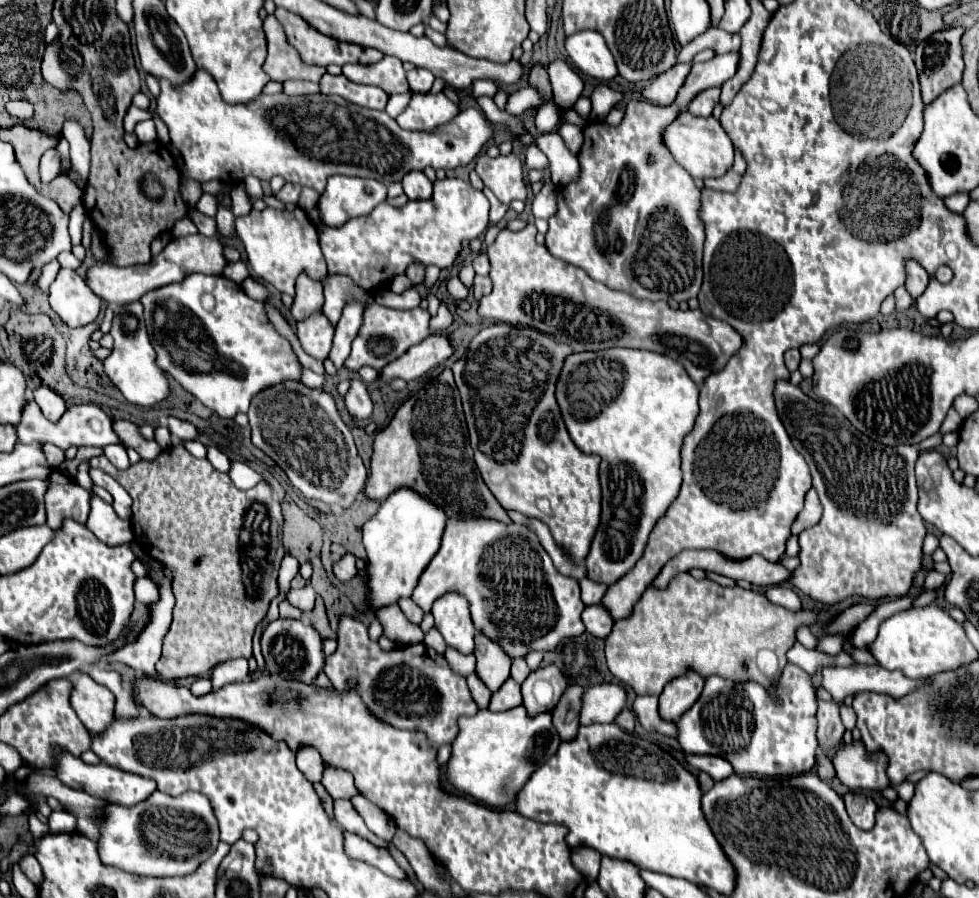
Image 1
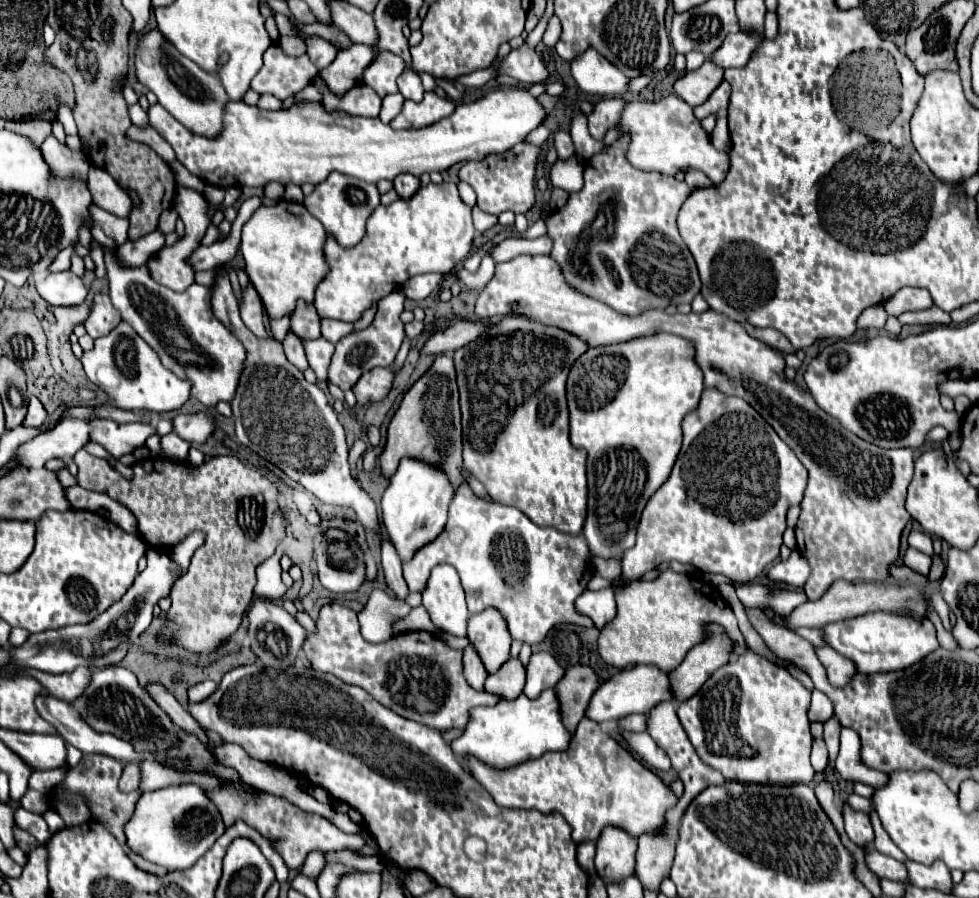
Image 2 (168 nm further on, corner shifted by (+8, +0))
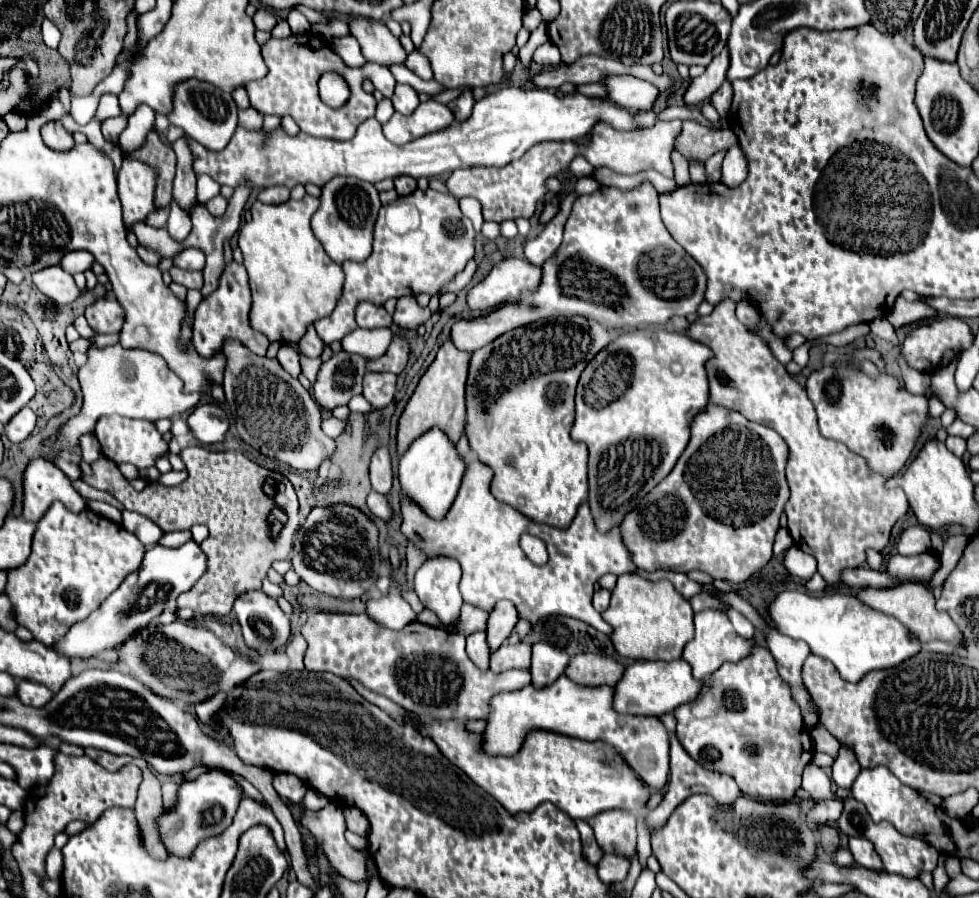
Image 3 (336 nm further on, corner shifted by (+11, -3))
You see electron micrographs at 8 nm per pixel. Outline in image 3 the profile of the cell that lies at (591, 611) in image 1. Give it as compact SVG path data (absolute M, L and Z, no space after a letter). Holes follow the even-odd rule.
M599 588L599 590L595 592L595 596L593 596L593 606L595 606L595 610L597 610L597 612L607 610L609 598L611 598L611 592L609 592L607 588Z

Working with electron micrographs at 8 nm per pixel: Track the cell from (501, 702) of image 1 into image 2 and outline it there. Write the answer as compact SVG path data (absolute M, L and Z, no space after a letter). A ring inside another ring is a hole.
M508 659L498 669L498 673L488 675L486 691L498 695L504 701L506 699L514 699L514 697L518 697L522 693L524 681L526 681L526 671L520 665L520 661L518 659Z

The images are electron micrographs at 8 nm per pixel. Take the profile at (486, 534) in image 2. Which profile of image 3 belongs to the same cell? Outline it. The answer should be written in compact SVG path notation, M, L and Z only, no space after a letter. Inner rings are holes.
M473 460L467 464L459 494L445 514L445 518L435 520L427 518L419 506L407 502L401 494L401 532L415 542L419 548L433 556L451 556L459 560L463 568L461 594L467 604L473 604L481 610L491 612L499 600L511 600L521 618L531 620L535 626L545 616L571 616L587 622L603 634L611 634L611 626L601 618L601 614L591 606L593 580L599 580L605 572L635 572L637 566L631 564L631 552L623 544L619 526L607 534L599 534L595 518L591 518L589 502L585 500L569 528L553 528L547 524L537 524L523 516L509 504L495 500L491 494L491 468L483 462ZM523 532L539 536L547 542L549 562L543 566L533 564L519 546Z

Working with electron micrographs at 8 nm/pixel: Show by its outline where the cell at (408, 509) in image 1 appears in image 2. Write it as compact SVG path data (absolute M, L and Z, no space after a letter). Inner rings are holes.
M416 459L400 461L398 471L390 477L390 485L382 495L382 527L400 561L408 561L420 547L432 543L442 533L452 495L454 489L444 471Z

